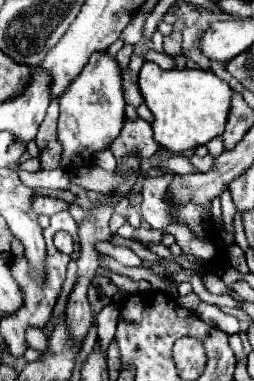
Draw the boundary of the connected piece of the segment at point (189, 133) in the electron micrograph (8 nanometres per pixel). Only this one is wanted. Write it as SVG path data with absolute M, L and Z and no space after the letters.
M146 61L138 75L138 87L144 103L154 115L152 133L154 141L168 151L182 153L206 145L210 139L224 133L224 123L230 111L232 89L226 81L212 71L184 69L164 71L156 63Z

